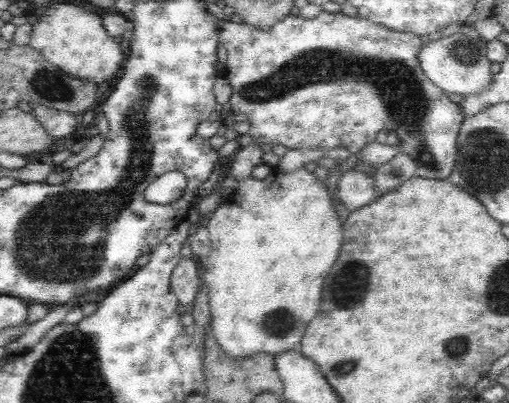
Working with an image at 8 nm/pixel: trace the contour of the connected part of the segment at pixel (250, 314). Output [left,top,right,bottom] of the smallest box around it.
[201,143,343,361]

